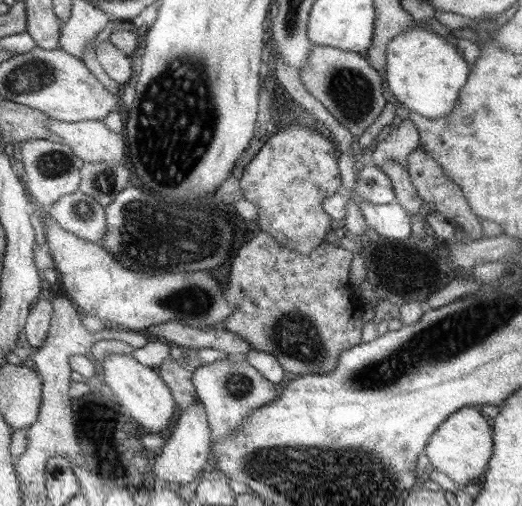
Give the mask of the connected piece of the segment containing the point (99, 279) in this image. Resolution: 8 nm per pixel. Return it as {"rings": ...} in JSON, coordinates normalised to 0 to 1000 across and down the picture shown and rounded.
{"rings":[[[79,415],[82,429],[79,447],[82,449],[84,486],[98,504],[107,538],[115,542],[125,583],[136,593],[140,603],[157,617],[169,617],[186,625],[207,644],[238,648],[264,654],[284,644],[326,636],[337,632],[345,640],[368,644],[368,648],[395,648],[425,636],[429,628],[441,625],[446,613],[431,593],[429,575],[418,551],[406,549],[398,538],[364,536],[351,540],[314,540],[295,545],[276,545],[264,538],[234,530],[234,524],[195,488],[192,482],[170,480],[149,472],[142,462],[119,453],[96,425]]]}

